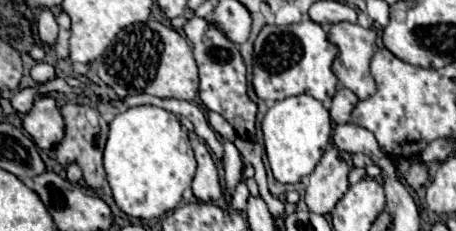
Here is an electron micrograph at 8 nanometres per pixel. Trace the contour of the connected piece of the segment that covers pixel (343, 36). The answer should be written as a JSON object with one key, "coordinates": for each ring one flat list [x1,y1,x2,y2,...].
{"coordinates":[[336,23,330,27,328,35,340,49,340,55,334,61,338,81,354,91,358,99,374,95,376,83,370,75,370,59,374,57,376,31,364,29,358,23]]}

